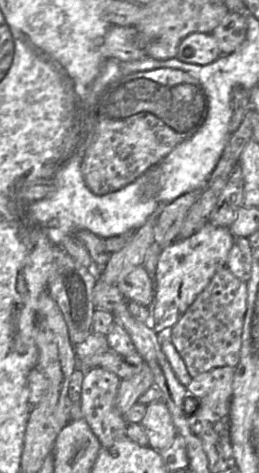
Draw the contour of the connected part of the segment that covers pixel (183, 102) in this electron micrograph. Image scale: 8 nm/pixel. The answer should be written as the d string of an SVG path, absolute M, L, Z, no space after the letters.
M179 69L135 72L110 83L83 110L83 132L77 149L82 152L81 172L86 186L96 195L105 195L132 183L178 144L192 137L202 126L207 110L207 96L199 80Z

